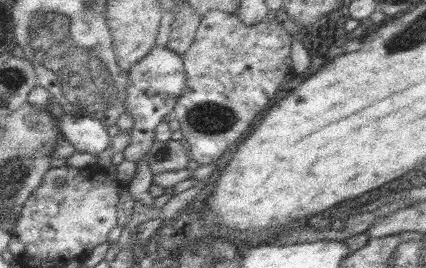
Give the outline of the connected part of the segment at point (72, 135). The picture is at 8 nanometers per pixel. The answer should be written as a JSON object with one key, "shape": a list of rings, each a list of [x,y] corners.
{"shape":[[[65,112],[59,119],[59,129],[61,137],[79,152],[99,155],[111,144],[107,127],[96,118]]]}

